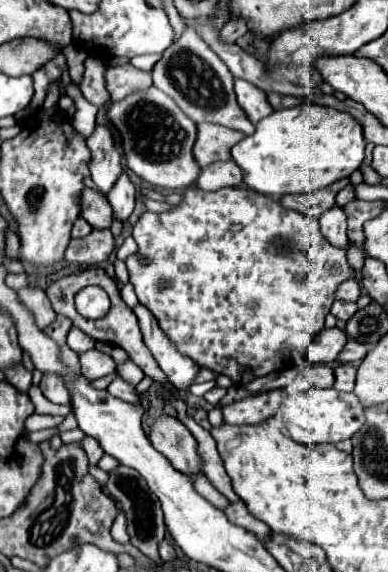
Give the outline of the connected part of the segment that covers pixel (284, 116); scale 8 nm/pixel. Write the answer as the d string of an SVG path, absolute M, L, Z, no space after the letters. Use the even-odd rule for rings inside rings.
M303 103L291 109L273 111L255 125L255 133L233 145L231 157L243 169L245 185L257 193L281 197L287 193L313 193L349 177L359 169L365 151L361 125L347 113Z

